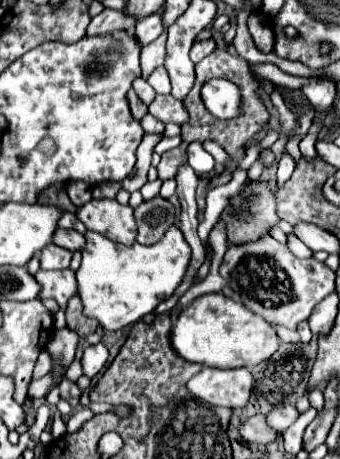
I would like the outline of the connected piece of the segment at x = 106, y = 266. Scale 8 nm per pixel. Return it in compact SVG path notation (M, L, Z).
M170 227L154 245L135 242L132 247L116 243L96 231L86 231L82 265L76 271L78 295L82 297L84 315L98 319L108 331L124 329L144 315L152 313L184 281L190 263L190 245L178 227Z

